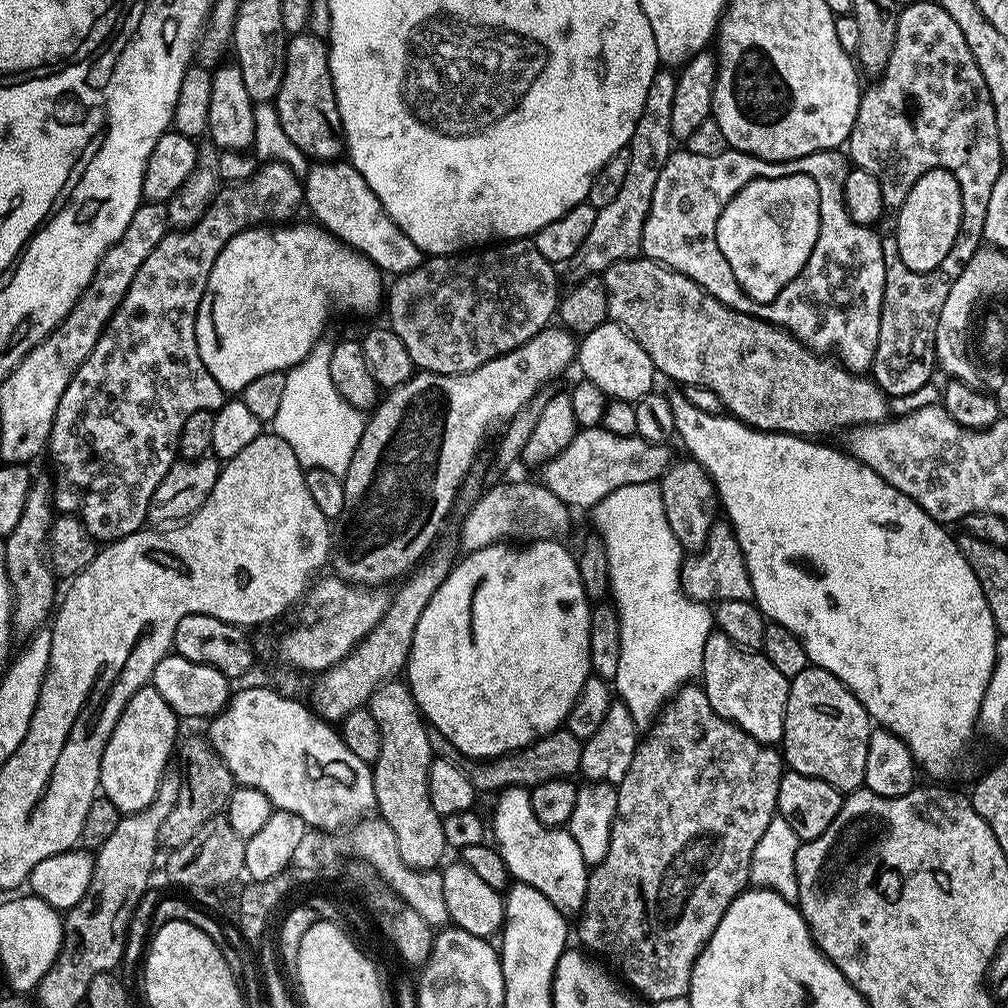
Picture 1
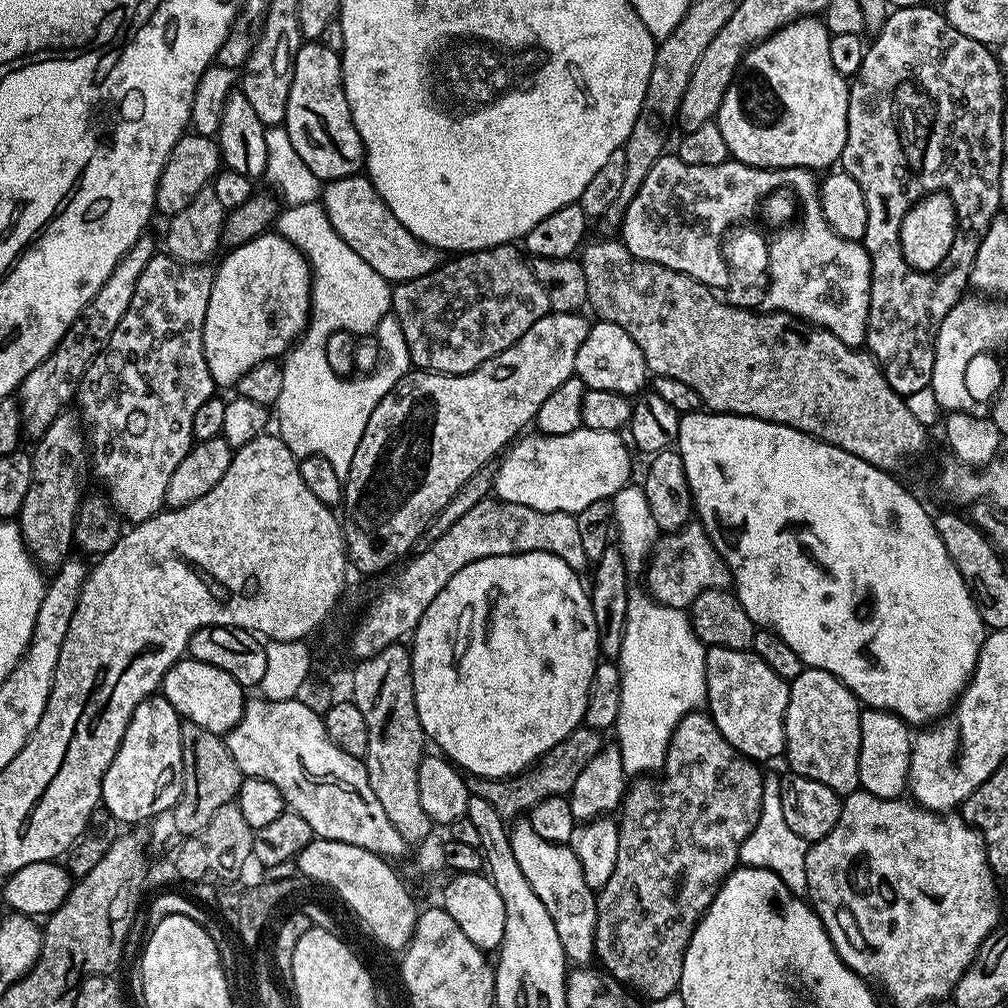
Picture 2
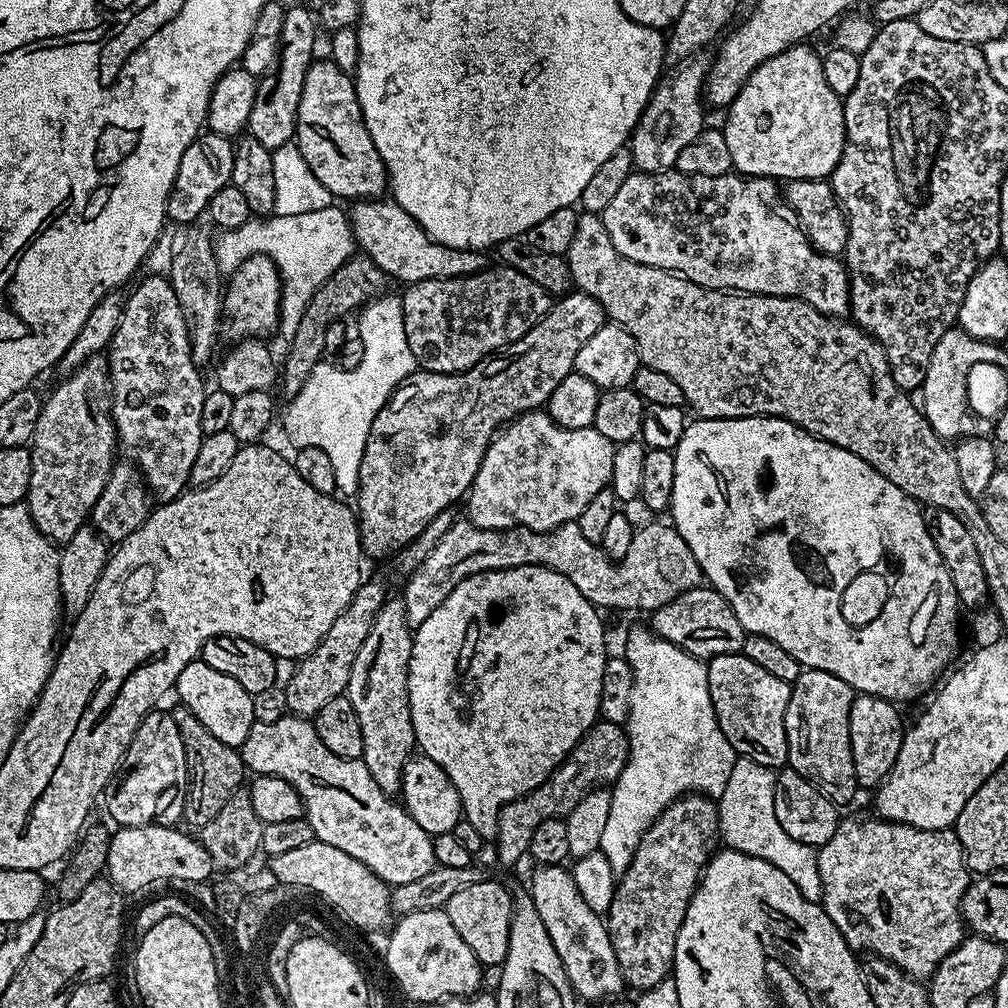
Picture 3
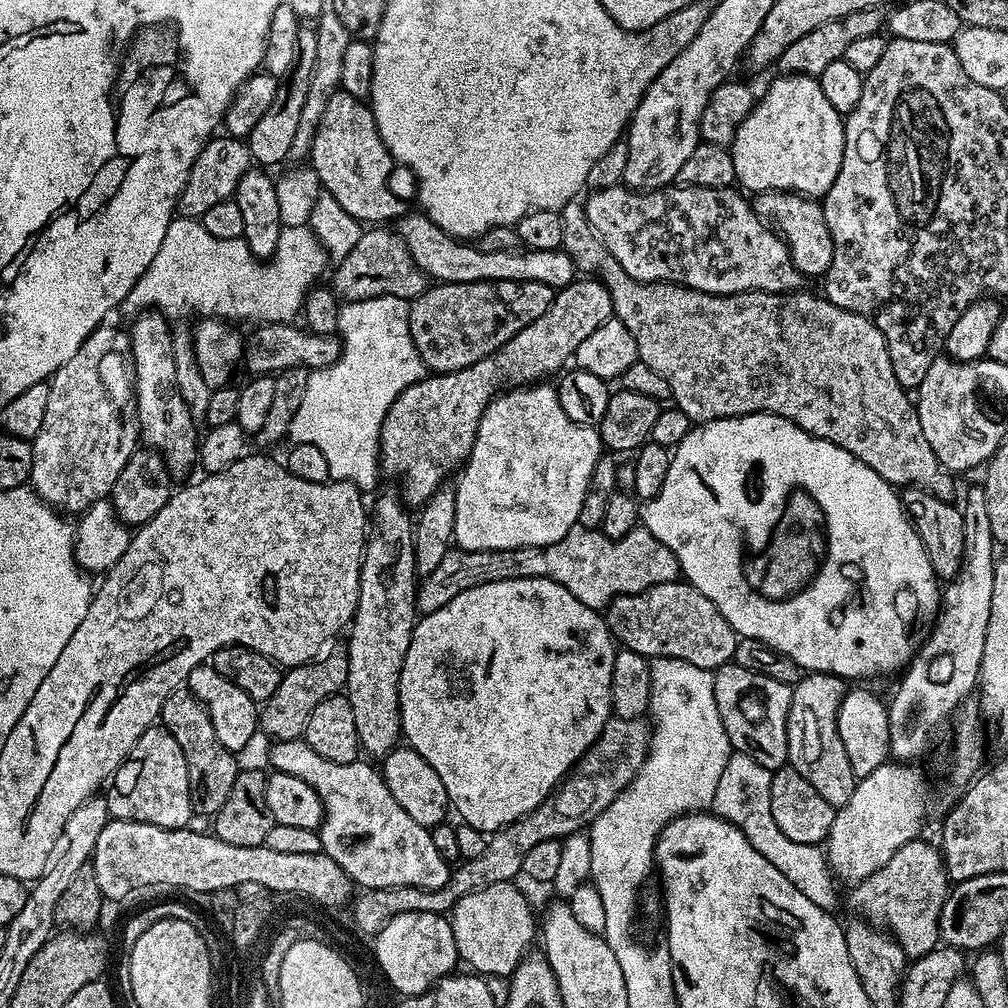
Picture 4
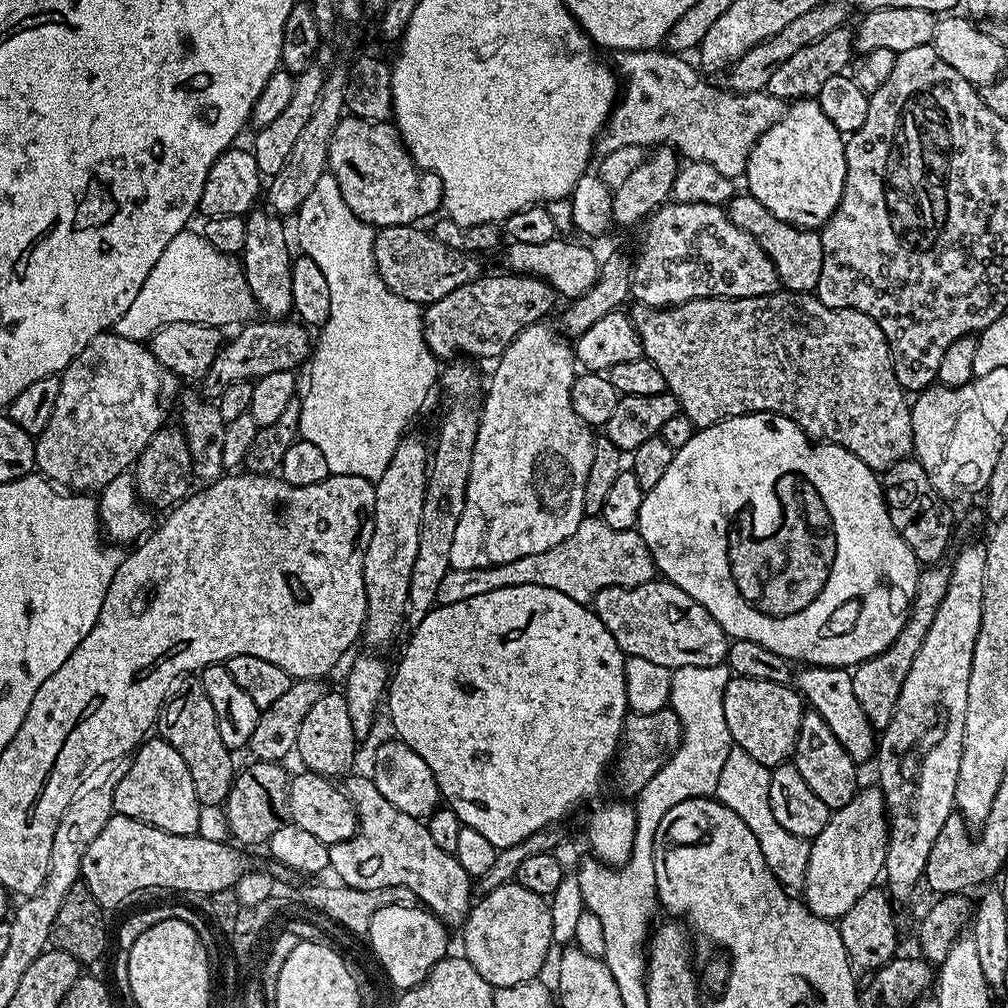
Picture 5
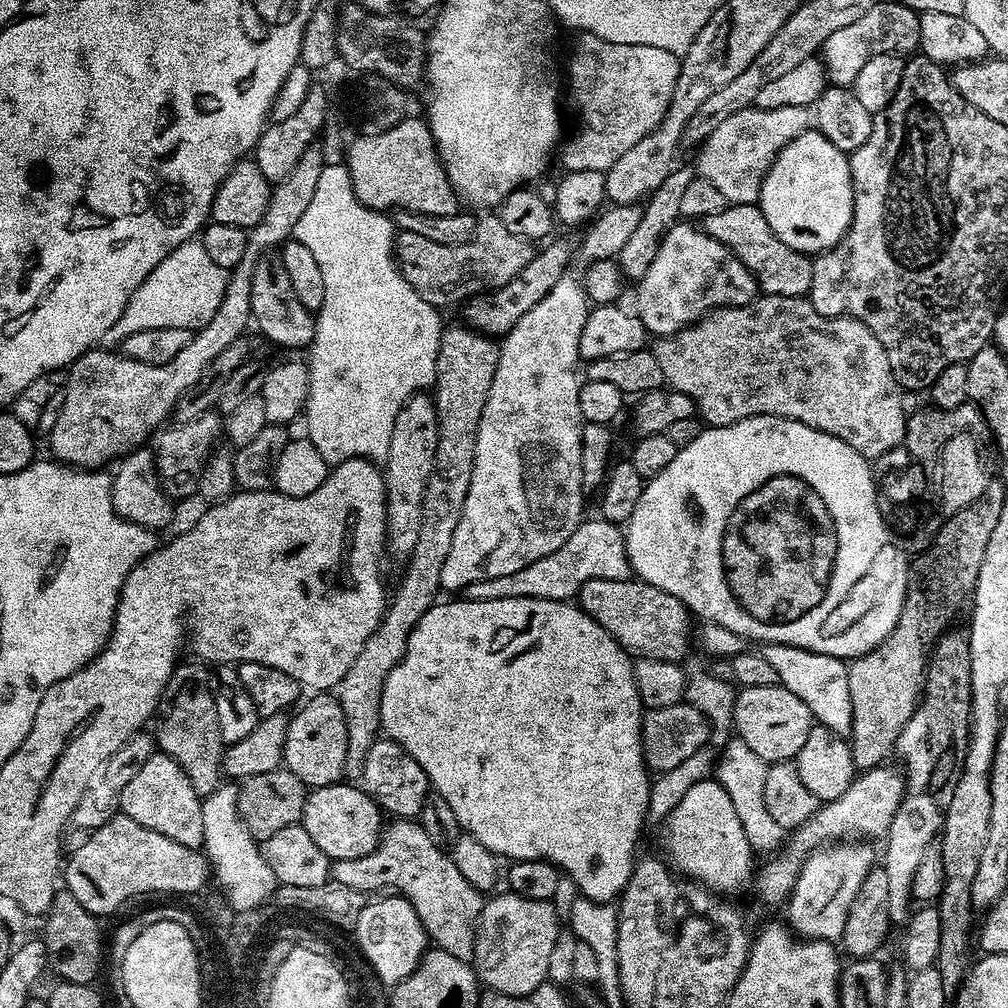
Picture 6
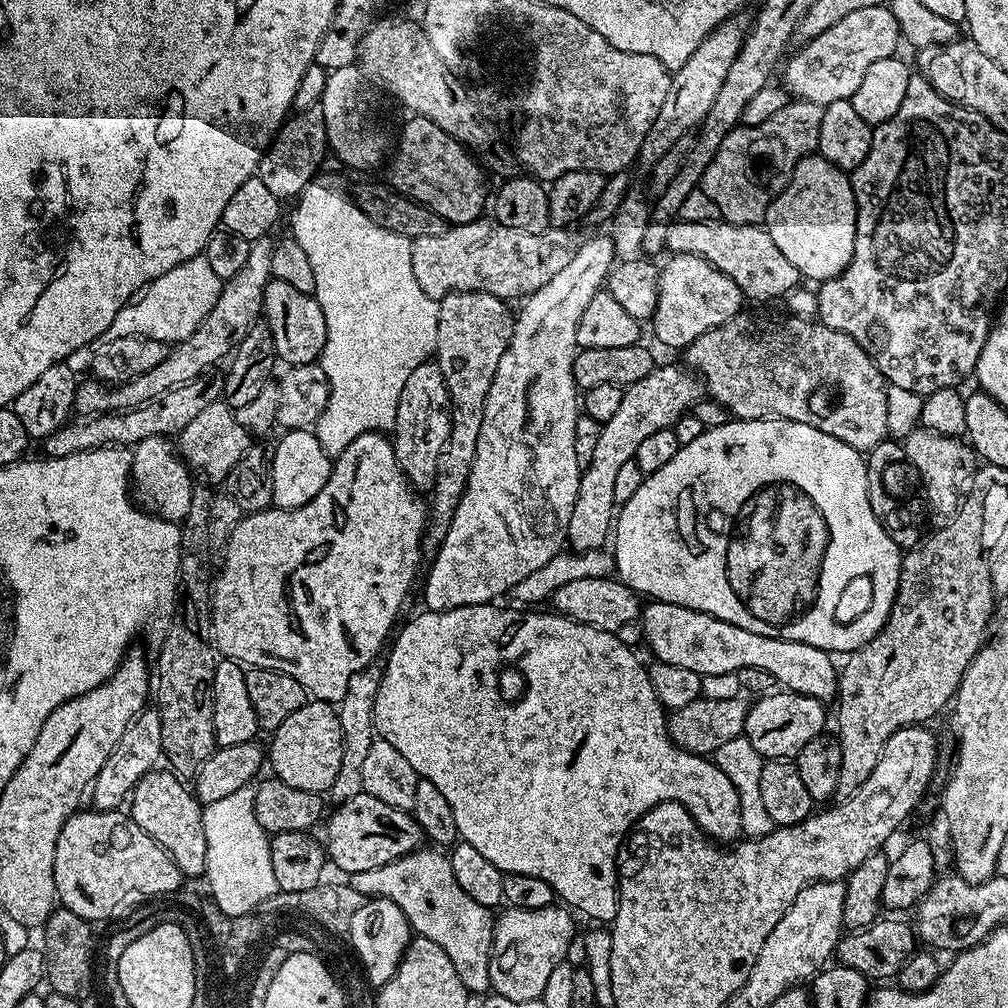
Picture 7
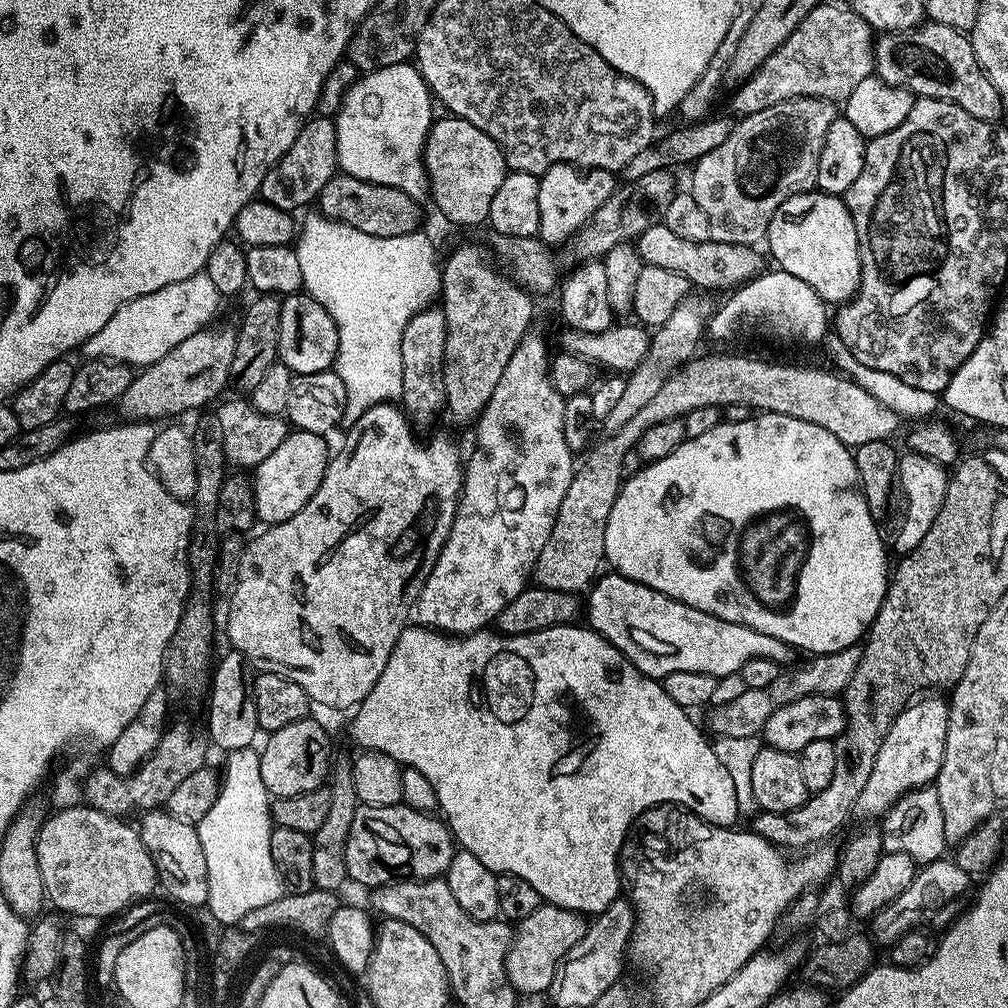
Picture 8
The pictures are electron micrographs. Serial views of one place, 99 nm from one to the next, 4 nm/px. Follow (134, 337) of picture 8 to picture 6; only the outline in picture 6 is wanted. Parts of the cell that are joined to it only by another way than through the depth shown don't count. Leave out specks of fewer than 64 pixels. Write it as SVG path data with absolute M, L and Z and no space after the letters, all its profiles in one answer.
M200 242L179 244L173 252L138 286L134 302L128 305L123 323L128 332L143 328L186 328L195 330L206 326L222 302L229 273L206 254Z

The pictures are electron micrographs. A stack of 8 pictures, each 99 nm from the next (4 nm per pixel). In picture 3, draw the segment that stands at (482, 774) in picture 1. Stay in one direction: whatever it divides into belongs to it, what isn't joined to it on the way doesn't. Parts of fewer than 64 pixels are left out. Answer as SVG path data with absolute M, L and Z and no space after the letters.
M597 720L593 728L574 746L574 750L570 750L568 757L548 775L546 782L537 784L534 790L500 807L500 811L496 813L497 836L494 847L501 862L516 864L520 859L525 859L528 856L530 837L542 822L550 818L567 817L574 810L574 806L593 788L618 779L622 774L622 766L626 766L627 761L627 731L609 720Z

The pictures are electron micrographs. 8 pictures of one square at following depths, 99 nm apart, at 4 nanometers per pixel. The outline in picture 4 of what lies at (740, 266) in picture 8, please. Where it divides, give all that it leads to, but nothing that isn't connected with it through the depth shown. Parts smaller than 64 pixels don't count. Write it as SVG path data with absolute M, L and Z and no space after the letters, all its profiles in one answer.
M757 191L753 196L756 197L751 197L750 203L756 217L775 229L788 248L794 266L806 278L823 277L834 254L834 242L830 238L830 226L826 226L823 203L816 198L800 196L797 192Z

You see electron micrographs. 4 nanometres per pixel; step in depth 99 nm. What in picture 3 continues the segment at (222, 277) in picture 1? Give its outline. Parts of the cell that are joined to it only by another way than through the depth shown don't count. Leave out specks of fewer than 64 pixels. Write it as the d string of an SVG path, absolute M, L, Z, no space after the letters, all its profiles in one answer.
M268 256L246 258L227 277L222 292L222 324L232 338L268 338L280 323L280 271Z

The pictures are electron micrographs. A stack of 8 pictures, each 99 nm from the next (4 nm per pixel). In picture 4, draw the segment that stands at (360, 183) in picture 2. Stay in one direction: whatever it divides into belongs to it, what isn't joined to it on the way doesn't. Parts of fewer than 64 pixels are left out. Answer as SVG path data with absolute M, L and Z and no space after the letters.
M409 211L399 221L398 233L414 260L427 279L432 282L457 284L458 282L522 282L545 284L559 290L577 279L574 262L560 248L554 250L482 250L475 243L465 242L442 230L423 211Z

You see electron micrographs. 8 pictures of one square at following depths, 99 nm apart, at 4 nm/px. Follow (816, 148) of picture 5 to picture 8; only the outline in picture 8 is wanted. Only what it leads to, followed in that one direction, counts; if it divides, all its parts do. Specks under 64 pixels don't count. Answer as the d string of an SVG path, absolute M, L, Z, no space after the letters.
M823 191L820 196L801 194L786 198L782 206L774 214L768 227L766 245L776 259L775 267L786 274L794 274L794 278L802 278L810 290L814 290L829 306L839 306L856 295L860 287L860 243L854 226L854 218L850 210L842 202L841 197Z

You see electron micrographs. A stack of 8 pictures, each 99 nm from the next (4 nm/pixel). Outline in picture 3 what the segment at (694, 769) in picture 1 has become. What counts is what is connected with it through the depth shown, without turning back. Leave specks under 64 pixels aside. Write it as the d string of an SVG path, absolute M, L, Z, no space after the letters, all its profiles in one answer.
M699 794L681 796L650 825L630 866L619 873L614 902L610 902L610 910L606 913L606 923L610 946L614 946L614 958L618 958L618 966L629 989L657 988L662 981L669 979L678 930L682 930L686 910L696 892L696 885L700 883L704 866L713 855L712 843L718 840L719 831L720 814L715 799Z

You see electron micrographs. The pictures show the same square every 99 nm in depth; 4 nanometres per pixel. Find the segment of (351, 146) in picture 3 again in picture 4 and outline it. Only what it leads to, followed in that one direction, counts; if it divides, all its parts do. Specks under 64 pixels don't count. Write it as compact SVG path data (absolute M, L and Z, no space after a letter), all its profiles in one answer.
M345 90L335 92L326 102L313 138L310 167L316 172L321 189L333 196L346 214L365 225L380 226L388 222L384 220L396 222L405 215L406 207L388 185L394 161L378 134L371 107Z

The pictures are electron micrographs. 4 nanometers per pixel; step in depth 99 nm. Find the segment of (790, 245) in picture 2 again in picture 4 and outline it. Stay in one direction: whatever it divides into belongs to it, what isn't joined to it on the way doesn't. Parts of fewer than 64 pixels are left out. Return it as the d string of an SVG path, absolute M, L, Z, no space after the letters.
M617 186L615 188L598 188L591 193L592 197L584 200L584 209L586 218L590 226L600 235L600 240L607 246L610 253L616 261L630 274L635 280L641 280L649 284L651 280L663 280L670 284L684 284L694 290L709 292L715 296L729 296L735 292L794 292L803 289L806 284L806 277L794 266L790 258L788 248L784 241L780 239L775 231L769 230L764 221L756 217L756 211L752 208L751 203L744 200L743 191L736 192L735 187L730 188L699 188L698 186L669 186L666 188L655 188L653 192L638 192L627 186Z

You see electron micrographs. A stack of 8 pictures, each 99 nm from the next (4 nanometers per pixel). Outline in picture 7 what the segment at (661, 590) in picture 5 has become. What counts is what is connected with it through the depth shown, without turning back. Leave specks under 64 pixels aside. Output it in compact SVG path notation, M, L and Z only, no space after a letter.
M607 576L574 578L574 582L566 582L566 586L558 586L558 590L554 590L550 604L559 615L614 634L626 645L636 646L636 643L638 645L641 643L641 597L625 584L621 584L619 579Z

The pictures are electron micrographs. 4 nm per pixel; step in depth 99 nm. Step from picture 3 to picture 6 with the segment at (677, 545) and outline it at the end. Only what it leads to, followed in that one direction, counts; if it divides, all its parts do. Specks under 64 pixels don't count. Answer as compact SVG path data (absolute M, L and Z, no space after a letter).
M601 518L581 519L579 526L546 558L514 570L514 574L502 574L502 578L479 580L462 590L465 600L493 600L494 598L546 598L547 600L571 601L579 593L580 587L594 578L627 580L633 575L626 554L623 531L617 525Z

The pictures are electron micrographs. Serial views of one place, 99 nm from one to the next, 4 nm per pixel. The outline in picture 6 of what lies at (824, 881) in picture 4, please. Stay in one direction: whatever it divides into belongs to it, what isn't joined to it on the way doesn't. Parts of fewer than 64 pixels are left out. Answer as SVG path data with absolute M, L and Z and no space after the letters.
M738 738L729 739L728 743L723 745L722 755L714 765L714 779L722 786L722 790L726 790L726 794L730 794L730 802L734 802L734 810L742 821L742 830L746 830L746 839L750 841L753 853L756 854L775 853L786 840L786 829L778 826L770 810L766 810L766 797L763 792L766 791L768 765L767 760L758 758L758 754L754 754L754 750L750 750L750 746L746 746L746 742Z

